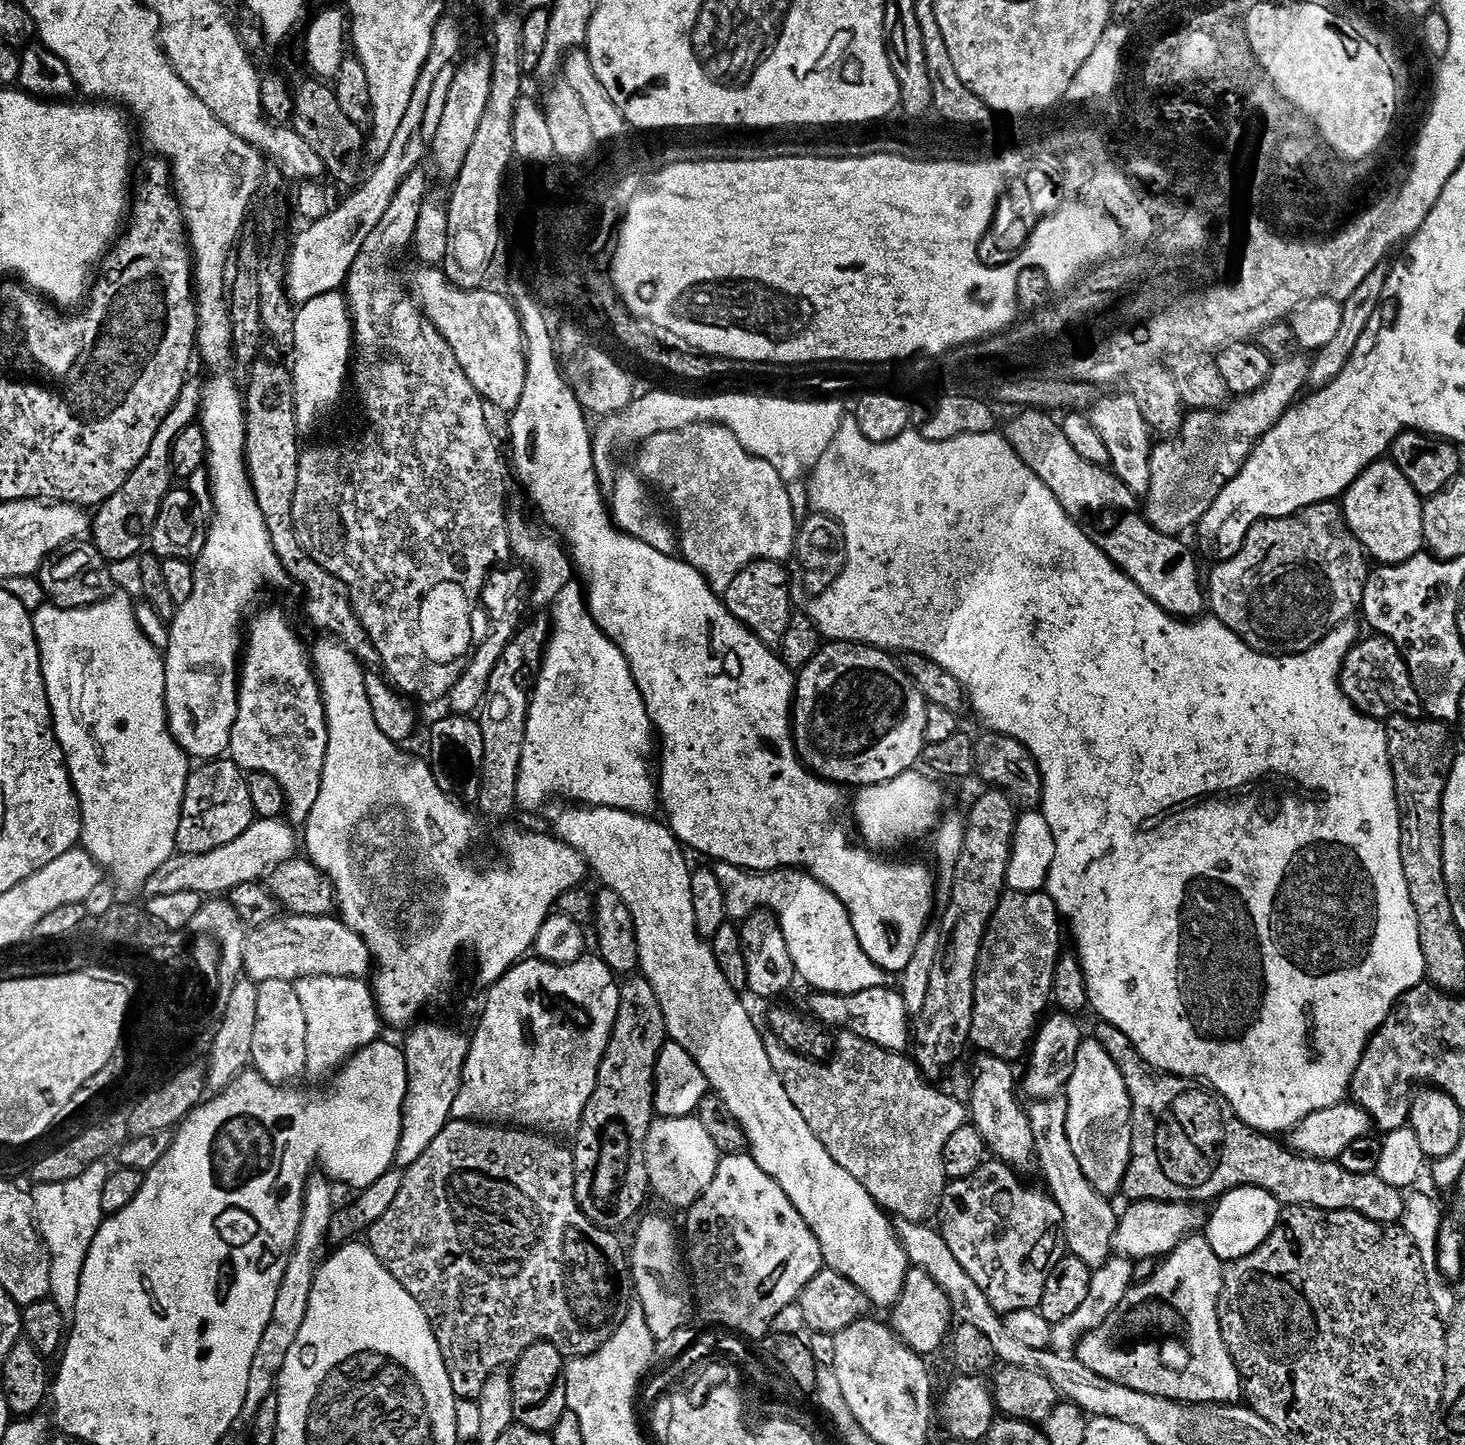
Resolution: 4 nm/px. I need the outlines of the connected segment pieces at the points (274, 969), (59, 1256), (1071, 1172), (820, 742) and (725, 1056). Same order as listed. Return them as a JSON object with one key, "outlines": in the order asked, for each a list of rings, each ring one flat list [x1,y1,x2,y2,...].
{"outlines":[[[281,914,249,931,243,966,245,977,257,984,278,980,295,982,310,976,363,979,371,971,372,959,365,940,335,915]],[[100,1161,69,1182,38,1184,31,1189,36,1223,51,1254,50,1299,58,1306,58,1310,62,1311,66,1324,76,1320,82,1270,85,1268,90,1246,105,1219,102,1191,111,1171,107,1161]],[[1067,1099,1037,1100,1032,1106,1033,1108,1027,1109,1027,1114,1032,1121,1036,1139,1038,1168,1040,1164,1041,1170,1044,1171,1048,1195,1052,1197,1058,1210,1062,1210,1067,1251,1082,1258,1086,1266,1099,1270,1114,1255,1112,1243,1116,1237,1117,1209,1112,1209,1113,1201,1109,1197,1098,1194,1098,1190,1094,1190,1094,1186,1086,1182,1086,1174,1082,1174,1082,1166,1078,1166,1078,1158,1074,1158,1074,1150,1070,1150,1070,1138,1066,1138]],[[828,642,821,647,818,654,814,654,812,661,799,669,796,676,796,694,792,701,792,715,797,721,804,720,804,732,797,731,794,739,796,751,800,753,801,760,804,761,805,768,813,772,816,776,821,776,824,780,830,780,834,784,849,786,853,784,853,789,859,790,869,788,875,784,885,784,898,774,906,774,913,771,921,763,924,755,924,739,926,738,926,710,929,703,924,695,914,686,914,682,906,675,903,667,891,660,889,653,883,648,874,648,871,644,861,644,859,642]],[[564,807,568,808,562,809,556,816,554,835,563,844,569,844,574,850,578,850,578,854,582,854,582,858,588,863,591,875,593,877,596,875,601,880,600,884,603,887,612,888,616,894,620,895,622,902,630,910,636,927,638,954,640,955,639,971,642,973,643,979,648,980,650,986,654,986,654,994,658,994,658,1002,662,1006,662,1014,666,1018,666,1026,668,1027,668,1040,684,1047,689,1052,690,1057,694,1058,694,1061,701,1067,702,1073,708,1079,709,1089,720,1096,722,1102,729,1108,730,1114,740,1123,742,1130,745,1132,747,1147,750,1149,750,1155,754,1158,754,1162,758,1162,758,1166,762,1166,762,1170,766,1170,766,1174,770,1174,774,1178,774,1182,778,1182,778,1186,782,1186,782,1190,786,1190,786,1198,790,1198,790,1202,794,1202,794,1210,798,1210,798,1214,802,1214,802,1218,806,1218,806,1226,810,1226,810,1230,814,1230,814,1238,818,1238,818,1246,822,1246,825,1265,838,1270,838,1274,842,1274,844,1278,850,1278,866,1294,869,1305,876,1307,877,1304,878,1307,885,1308,885,1310,891,1309,900,1300,902,1286,906,1282,906,1274,910,1267,904,1244,896,1236,896,1229,889,1213,885,1212,876,1203,876,1199,869,1194,866,1186,862,1186,862,1182,858,1182,858,1178,846,1174,846,1170,842,1170,842,1166,838,1166,838,1162,834,1162,834,1158,830,1158,830,1154,826,1154,826,1146,822,1146,822,1142,818,1142,818,1138,812,1133,810,1126,806,1126,806,1118,802,1118,802,1114,798,1114,798,1106,794,1106,794,1102,790,1102,790,1094,786,1094,786,1086,782,1086,782,1078,778,1078,778,1074,774,1074,774,1066,770,1066,770,1054,766,1054,765,1037,760,1036,755,1022,752,1021,751,1014,748,1013,747,1006,740,1001,741,993,732,988,730,982,726,982,726,974,722,974,722,970,714,958,711,943,700,936,698,927,695,926,694,903,691,893,693,869,688,868,688,860,684,857,686,852,680,841,677,840,676,835,672,833,667,823,660,821,659,824,658,821,652,820,656,818,649,818,639,812,627,812,617,808]]]}

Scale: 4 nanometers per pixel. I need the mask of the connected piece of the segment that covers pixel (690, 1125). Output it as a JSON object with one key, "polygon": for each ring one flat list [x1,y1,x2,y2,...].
{"polygon":[[695,1115,653,1119,646,1134,646,1170,651,1191,655,1195,657,1192,672,1208,687,1210,702,1198,706,1186,718,1174,720,1157,709,1131]]}

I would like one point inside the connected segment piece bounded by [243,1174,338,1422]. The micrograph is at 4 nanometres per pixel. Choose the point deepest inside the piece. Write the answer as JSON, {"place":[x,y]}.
{"place":[319,1213]}

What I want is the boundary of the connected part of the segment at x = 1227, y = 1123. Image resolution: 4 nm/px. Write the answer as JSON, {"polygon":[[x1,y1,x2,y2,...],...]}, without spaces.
{"polygon":[[1103,1022,1097,1025,1094,1039,1102,1045,1106,1054,1110,1054,1110,1058,1114,1058,1114,1066,1122,1070,1122,1078,1132,1103,1132,1157,1124,1175,1122,1189,1123,1195,1129,1196,1129,1201,1157,1200,1171,1204,1195,1204,1204,1200,1215,1201,1236,1188,1264,1188,1284,1206,1303,1204,1331,1212,1357,1212,1385,1226,1396,1226,1403,1221,1405,1193,1382,1182,1382,1178,1375,1172,1350,1174,1347,1166,1335,1160,1299,1156,1281,1141,1280,1145,1276,1141,1279,1139,1242,1123,1227,1100,1213,1094,1195,1079,1165,1074,1153,1068,1144,1061,1142,1054,1138,1054,1134,1042,1130,1042,1122,1030]]}

